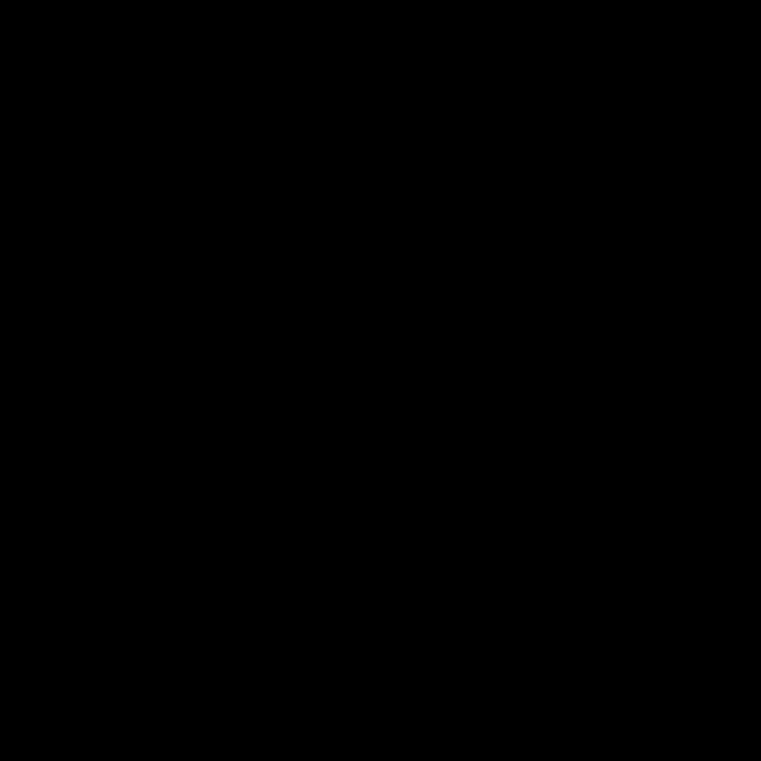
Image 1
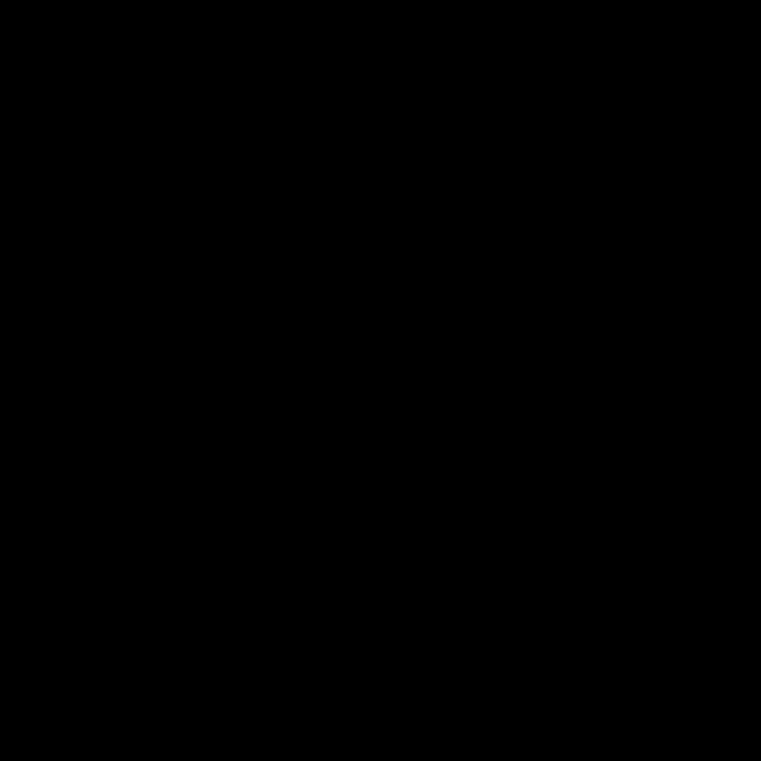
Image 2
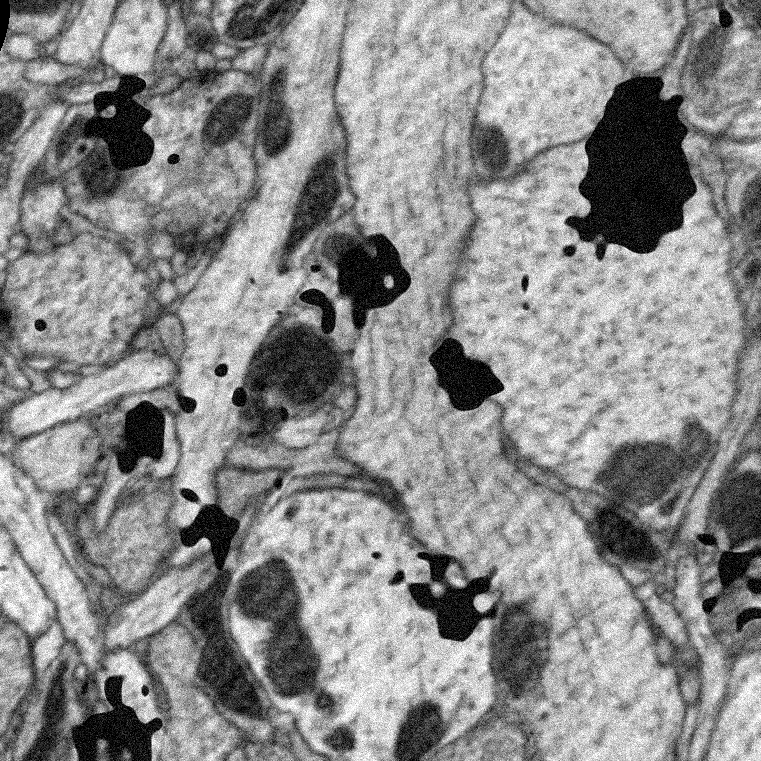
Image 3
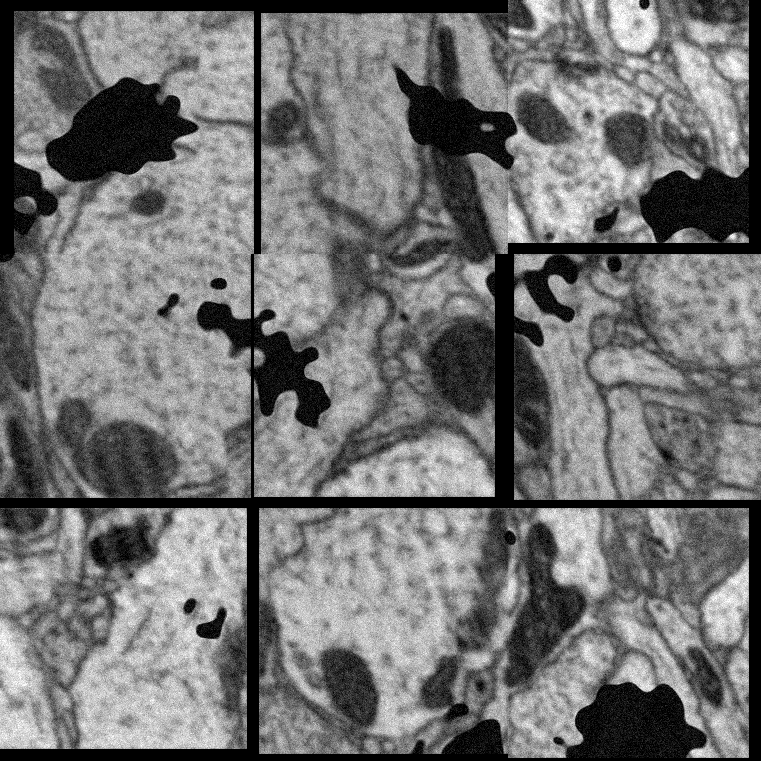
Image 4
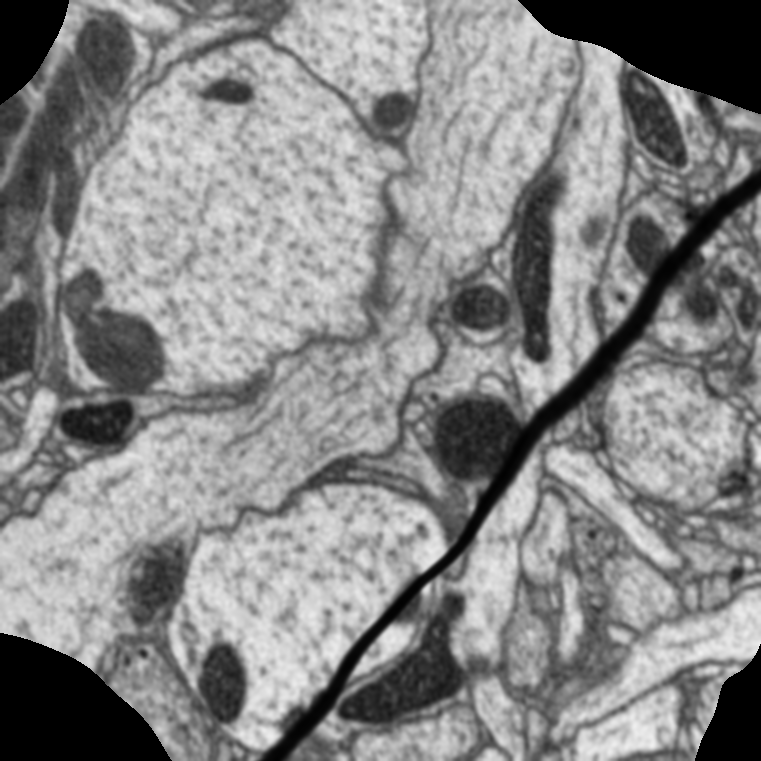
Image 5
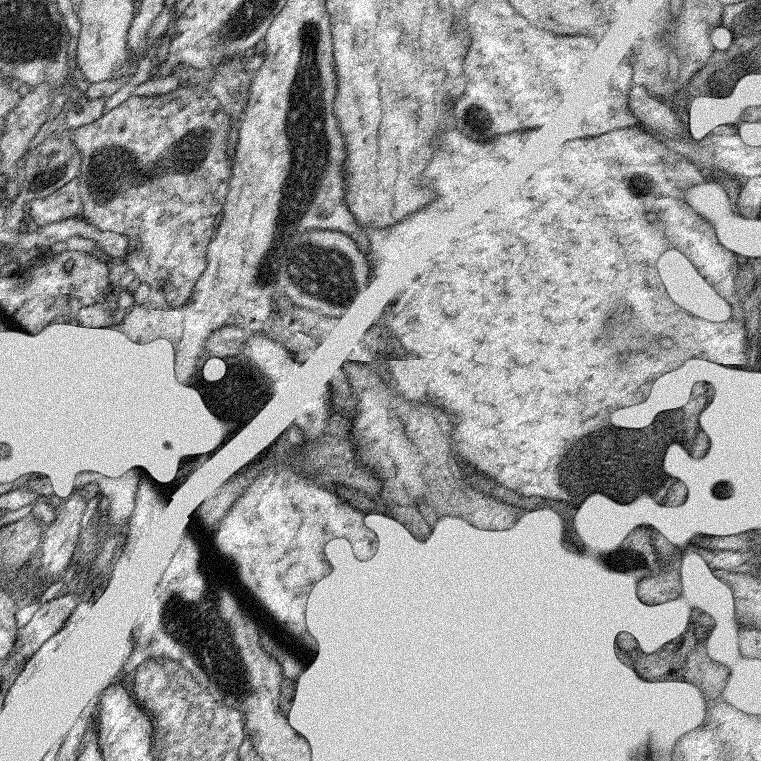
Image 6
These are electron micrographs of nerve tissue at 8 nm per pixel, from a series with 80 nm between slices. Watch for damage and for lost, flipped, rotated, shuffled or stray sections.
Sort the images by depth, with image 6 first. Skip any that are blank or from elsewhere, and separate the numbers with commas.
6, 4, 5, 3

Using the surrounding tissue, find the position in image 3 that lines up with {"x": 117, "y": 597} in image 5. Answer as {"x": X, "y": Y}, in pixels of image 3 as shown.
{"x": 540, "y": 696}

